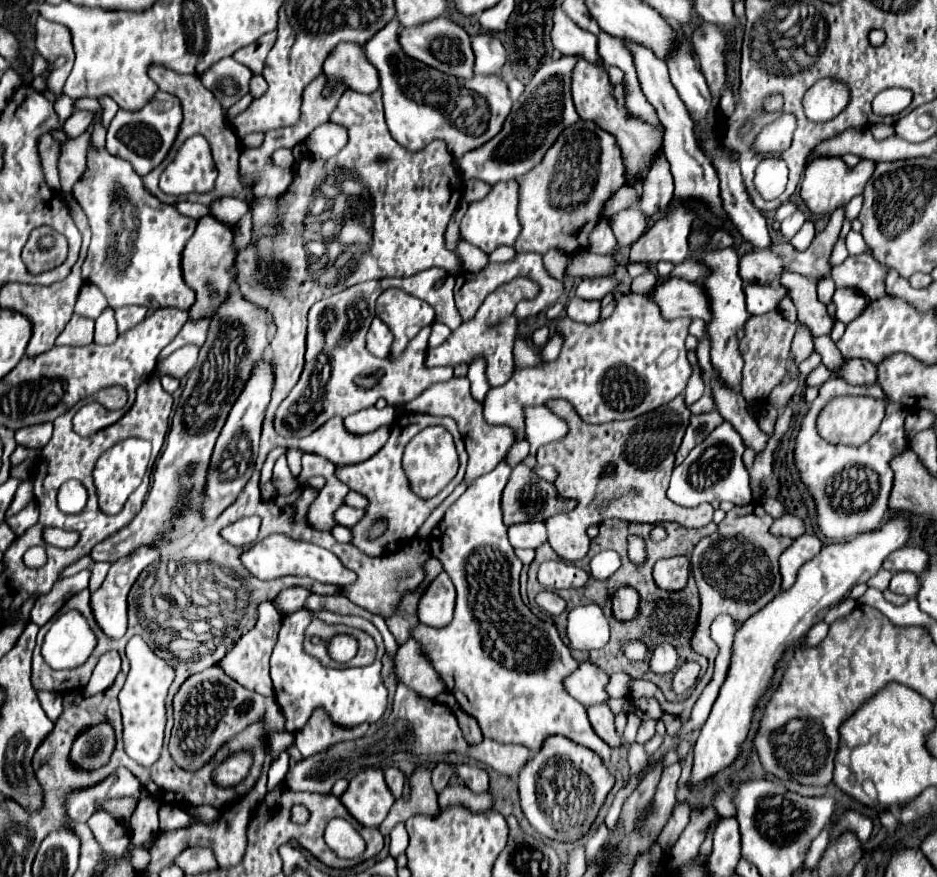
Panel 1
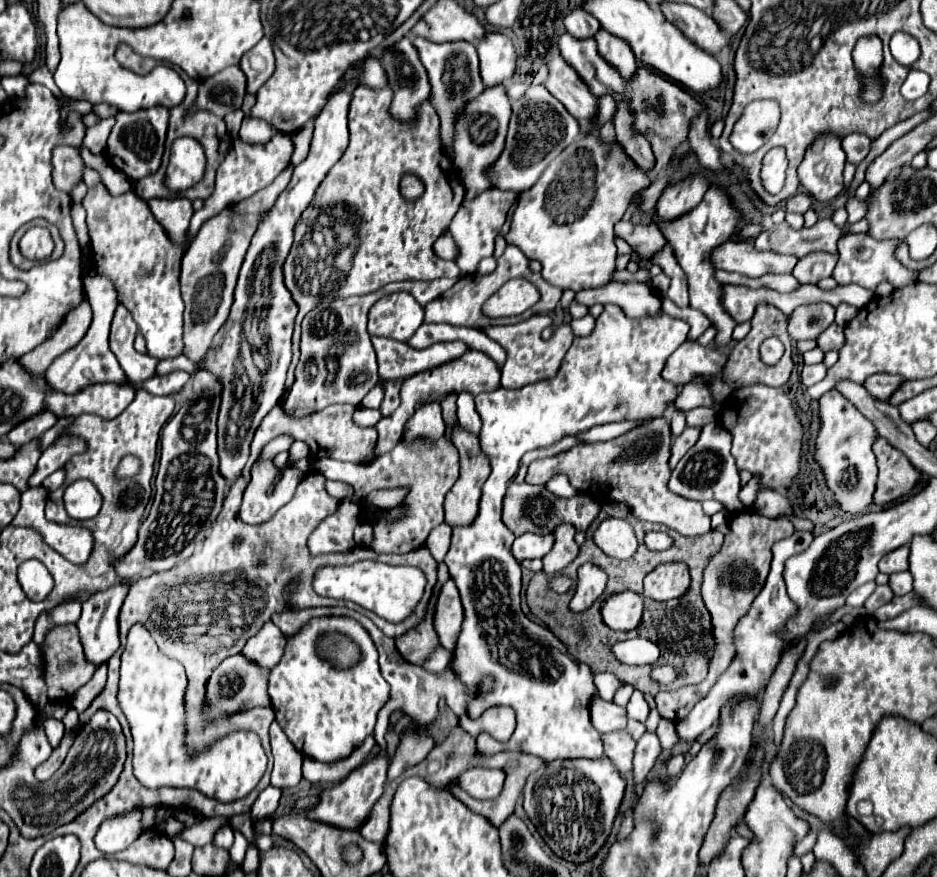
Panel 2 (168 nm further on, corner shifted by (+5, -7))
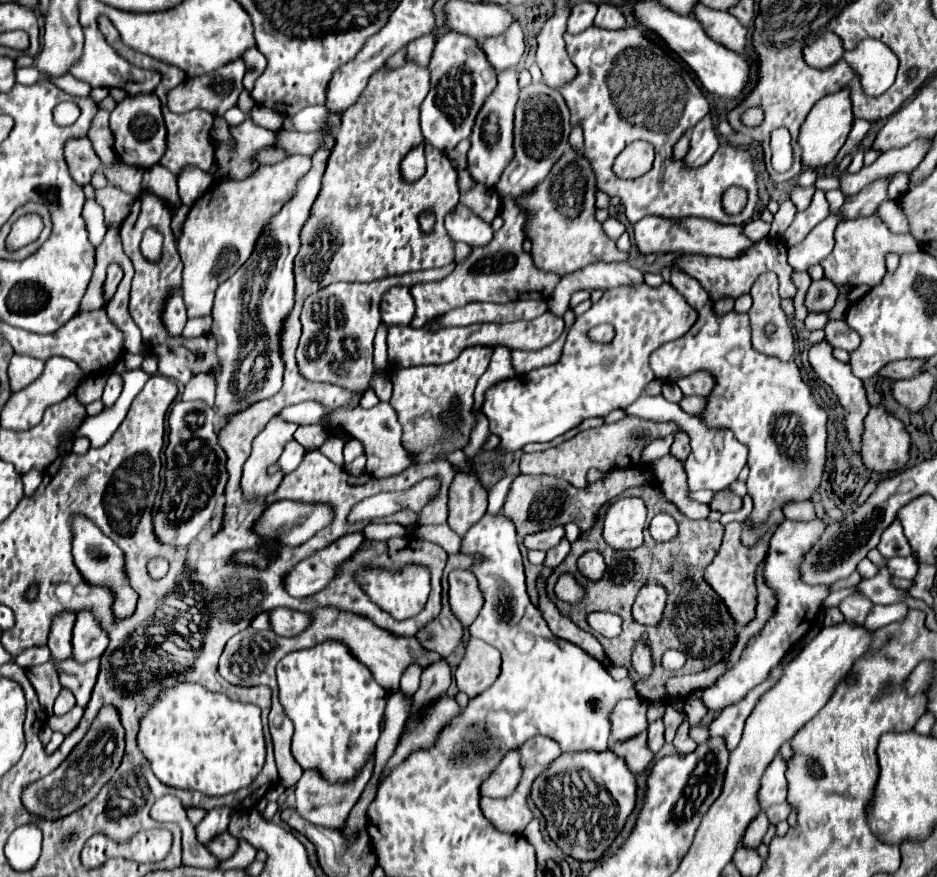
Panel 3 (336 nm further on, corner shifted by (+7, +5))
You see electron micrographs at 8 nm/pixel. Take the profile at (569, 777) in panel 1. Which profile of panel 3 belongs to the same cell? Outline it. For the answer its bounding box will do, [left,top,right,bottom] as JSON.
[530,750,636,860]

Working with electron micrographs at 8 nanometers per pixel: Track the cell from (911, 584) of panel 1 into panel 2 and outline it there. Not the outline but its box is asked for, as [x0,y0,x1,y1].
[890,572,912,596]

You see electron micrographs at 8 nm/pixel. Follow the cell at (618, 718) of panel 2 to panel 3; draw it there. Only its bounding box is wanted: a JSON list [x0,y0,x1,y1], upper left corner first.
[612,700,646,740]

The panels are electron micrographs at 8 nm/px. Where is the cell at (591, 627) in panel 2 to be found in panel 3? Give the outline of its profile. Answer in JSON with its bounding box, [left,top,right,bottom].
[548,486,736,702]

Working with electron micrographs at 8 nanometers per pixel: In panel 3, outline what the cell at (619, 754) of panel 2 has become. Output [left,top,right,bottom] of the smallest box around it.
[610,732,654,774]

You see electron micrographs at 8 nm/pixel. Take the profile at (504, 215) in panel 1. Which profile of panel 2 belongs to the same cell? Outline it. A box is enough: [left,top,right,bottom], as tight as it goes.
[448,190,518,274]

